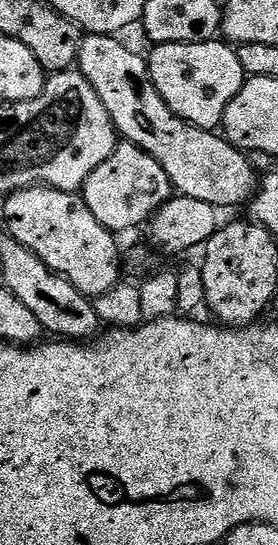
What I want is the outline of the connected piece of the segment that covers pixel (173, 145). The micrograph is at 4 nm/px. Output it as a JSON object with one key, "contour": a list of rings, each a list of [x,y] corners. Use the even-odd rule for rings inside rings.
{"contour":[[[87,34],[81,40],[76,62],[80,73],[90,81],[91,87],[98,93],[99,99],[110,113],[117,134],[123,140],[136,144],[144,152],[150,153],[165,169],[173,188],[183,198],[206,201],[206,205],[217,209],[236,207],[239,203],[247,204],[258,190],[258,174],[250,167],[245,152],[239,151],[234,144],[229,143],[223,134],[216,131],[204,131],[178,118],[154,88],[147,60],[118,40],[119,38],[115,36]]]}

